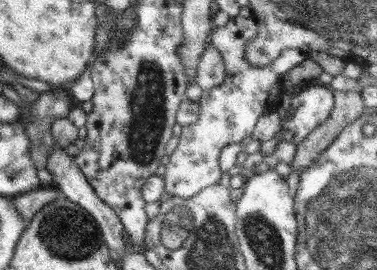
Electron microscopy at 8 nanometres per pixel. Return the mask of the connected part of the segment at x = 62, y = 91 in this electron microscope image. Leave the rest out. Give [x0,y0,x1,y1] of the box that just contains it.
[26,86,75,170]

